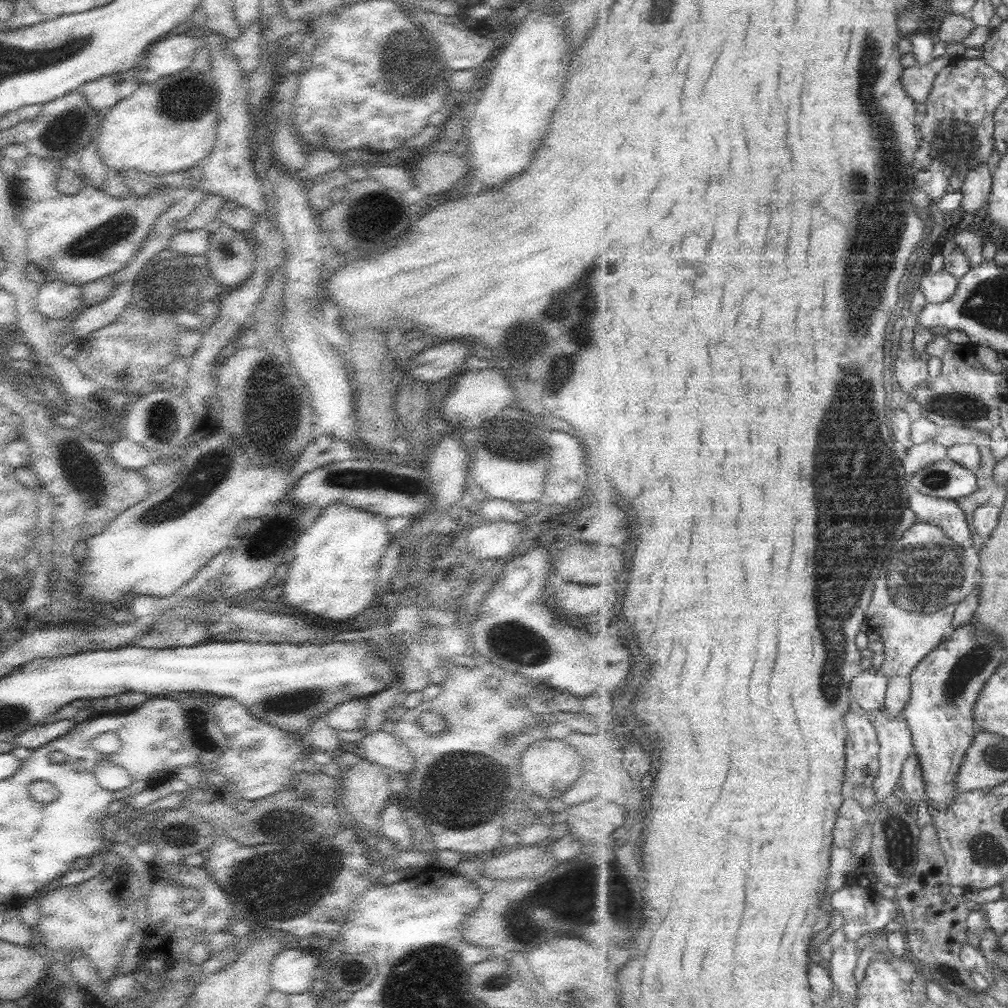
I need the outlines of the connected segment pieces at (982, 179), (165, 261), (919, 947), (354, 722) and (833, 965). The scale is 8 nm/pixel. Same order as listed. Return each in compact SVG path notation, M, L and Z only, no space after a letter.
M988 162L968 172L964 183L965 185L962 188L965 194L962 201L964 210L969 214L986 209L989 202L991 202L991 198L993 198L995 183L995 176L990 170Z
M169 248L161 250L136 276L131 303L148 313L170 311L176 314L187 307L204 304L212 298L222 298L226 289L212 275L209 262L205 258L205 254L187 257L172 252Z
M927 824L921 829L919 844L919 861L910 882L898 886L896 901L900 908L901 919L906 930L907 952L922 966L932 980L940 983L948 992L958 996L962 1001L976 1006L979 989L970 972L963 963L961 955L970 942L968 938L968 916L974 906L963 897L950 892L949 862L943 849L937 825Z
M354 698L339 704L327 714L328 724L334 730L362 730L368 712L368 699Z
M847 940L841 947L834 951L828 964L837 988L843 991L847 1006L853 1006L858 997L859 982L856 981L854 970L858 966L860 952L855 940Z

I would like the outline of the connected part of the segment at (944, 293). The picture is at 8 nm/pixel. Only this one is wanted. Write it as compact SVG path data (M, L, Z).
M945 269L936 273L927 272L923 276L921 290L929 304L948 302L959 290L960 280Z

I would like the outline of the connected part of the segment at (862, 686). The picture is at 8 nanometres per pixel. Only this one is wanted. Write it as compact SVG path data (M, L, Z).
M871 667L851 682L853 700L867 712L883 710L889 693L889 679L882 668Z

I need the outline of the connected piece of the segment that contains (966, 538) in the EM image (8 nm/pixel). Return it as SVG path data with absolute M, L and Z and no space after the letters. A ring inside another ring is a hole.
M916 490L911 495L911 509L915 511L922 522L929 522L940 526L947 535L966 550L974 551L972 526L966 520L966 512L962 510L960 500L948 500L928 496Z

